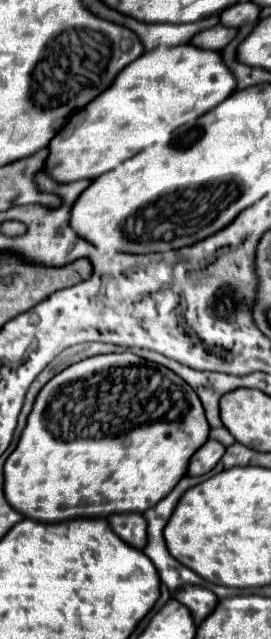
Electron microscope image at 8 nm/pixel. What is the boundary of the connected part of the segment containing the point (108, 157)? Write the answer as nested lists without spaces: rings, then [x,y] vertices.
[[[193,44],[159,46],[125,66],[113,86],[99,94],[85,110],[79,110],[67,126],[51,140],[45,170],[57,182],[97,178],[143,148],[169,136],[183,124],[215,108],[235,92],[237,80],[223,62],[221,52],[203,50]]]

